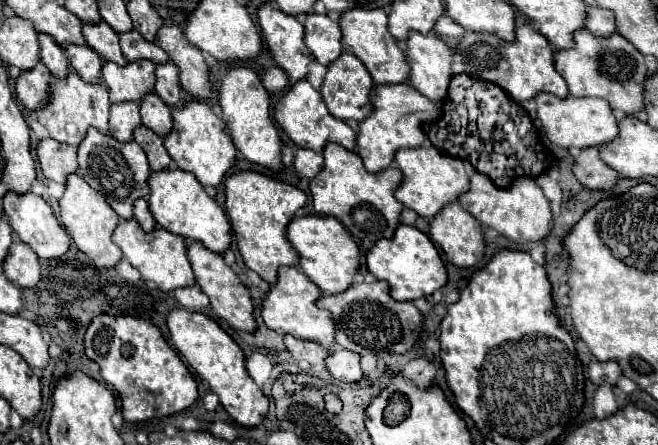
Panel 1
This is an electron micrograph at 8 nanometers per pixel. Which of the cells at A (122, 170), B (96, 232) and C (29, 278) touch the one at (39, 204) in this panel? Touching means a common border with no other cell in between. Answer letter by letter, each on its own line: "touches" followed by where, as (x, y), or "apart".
A: apart
B: touches (66, 231)
C: touches (30, 247)

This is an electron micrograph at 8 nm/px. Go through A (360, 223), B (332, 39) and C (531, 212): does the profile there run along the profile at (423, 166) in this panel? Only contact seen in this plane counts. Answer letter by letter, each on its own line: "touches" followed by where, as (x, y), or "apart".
A: touches (398, 186)
B: apart
C: touches (468, 188)

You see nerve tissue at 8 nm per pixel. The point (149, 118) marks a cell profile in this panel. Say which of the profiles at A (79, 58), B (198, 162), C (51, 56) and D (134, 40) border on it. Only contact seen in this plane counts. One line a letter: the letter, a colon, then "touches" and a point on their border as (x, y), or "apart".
A: apart
B: touches (171, 124)
C: apart
D: apart

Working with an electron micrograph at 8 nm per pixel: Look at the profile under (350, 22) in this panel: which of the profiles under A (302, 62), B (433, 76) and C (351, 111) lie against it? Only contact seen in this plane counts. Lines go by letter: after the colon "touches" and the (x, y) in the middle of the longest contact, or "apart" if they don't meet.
A: apart
B: touches (407, 62)
C: touches (362, 63)

